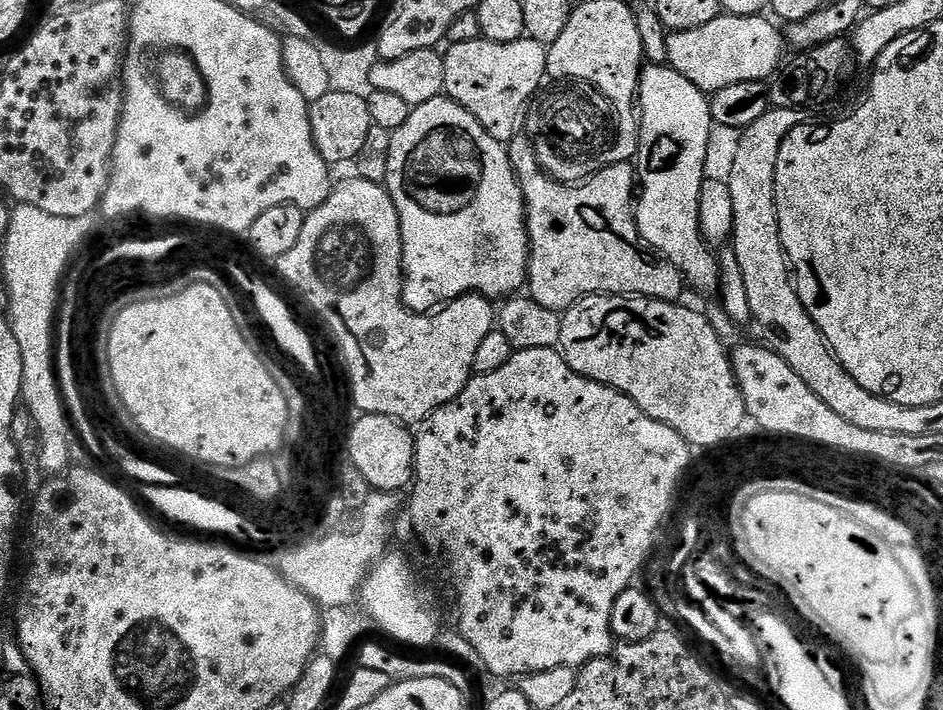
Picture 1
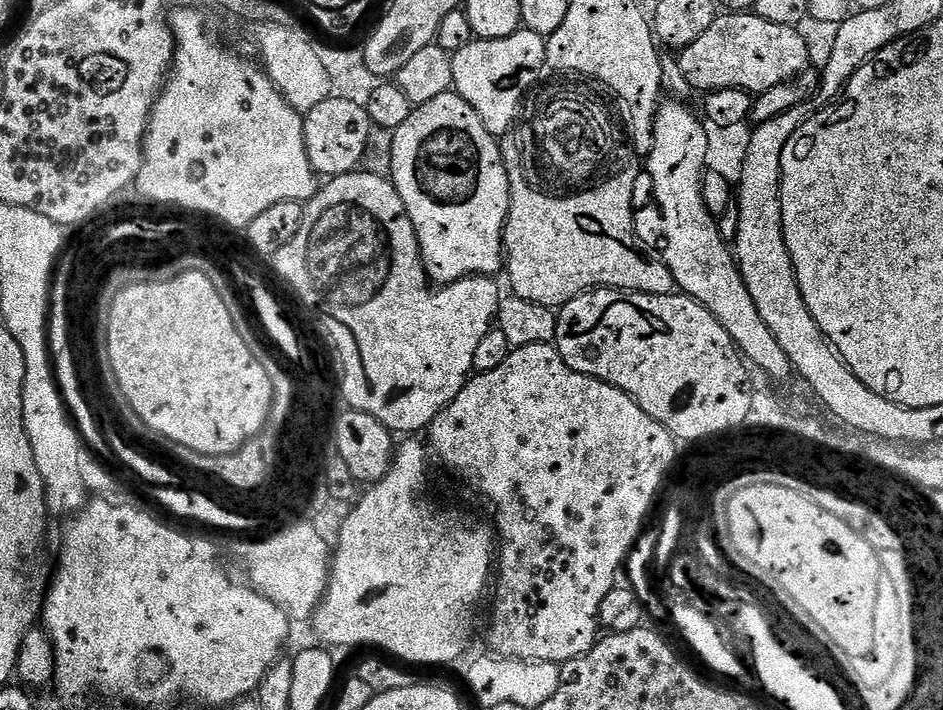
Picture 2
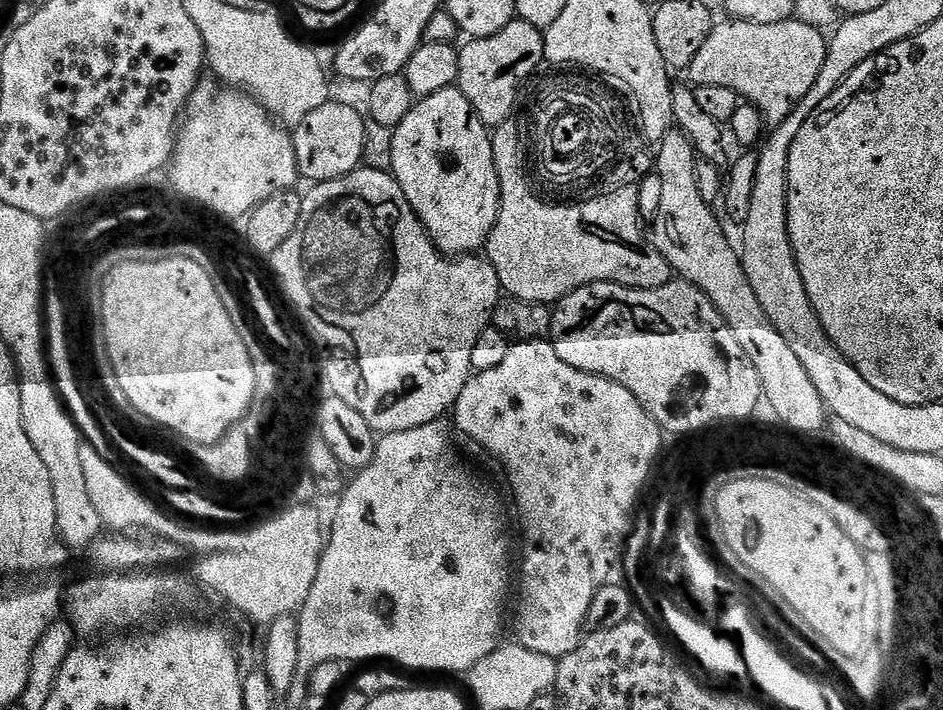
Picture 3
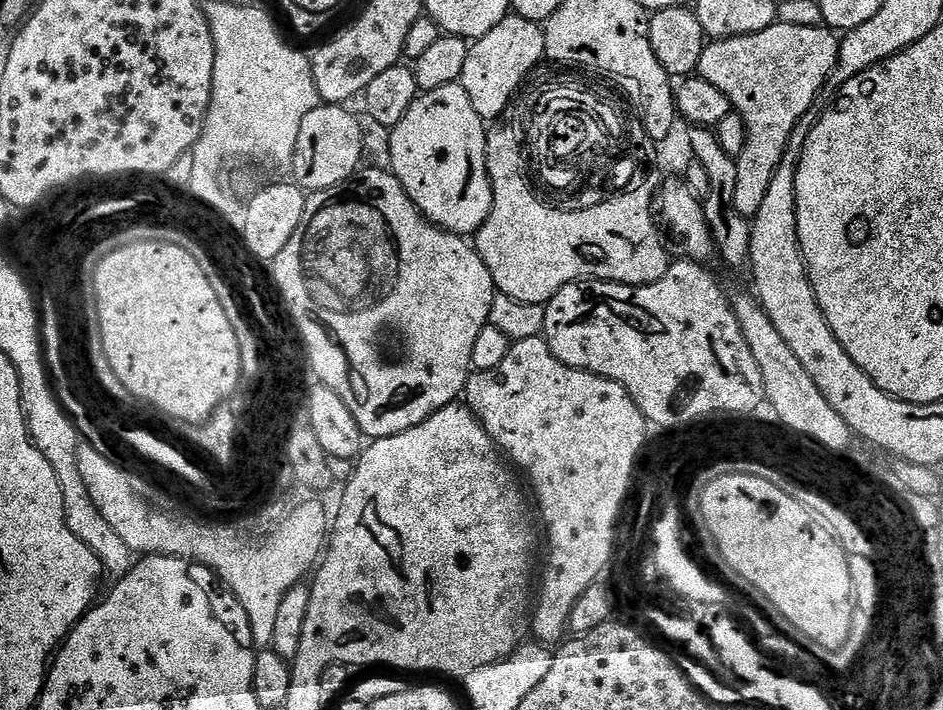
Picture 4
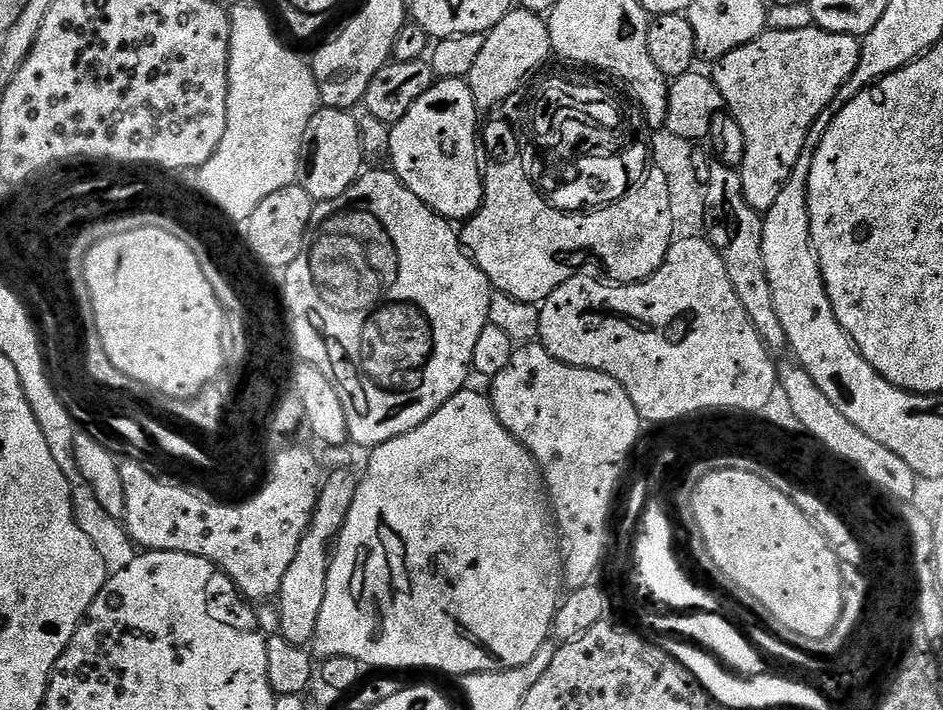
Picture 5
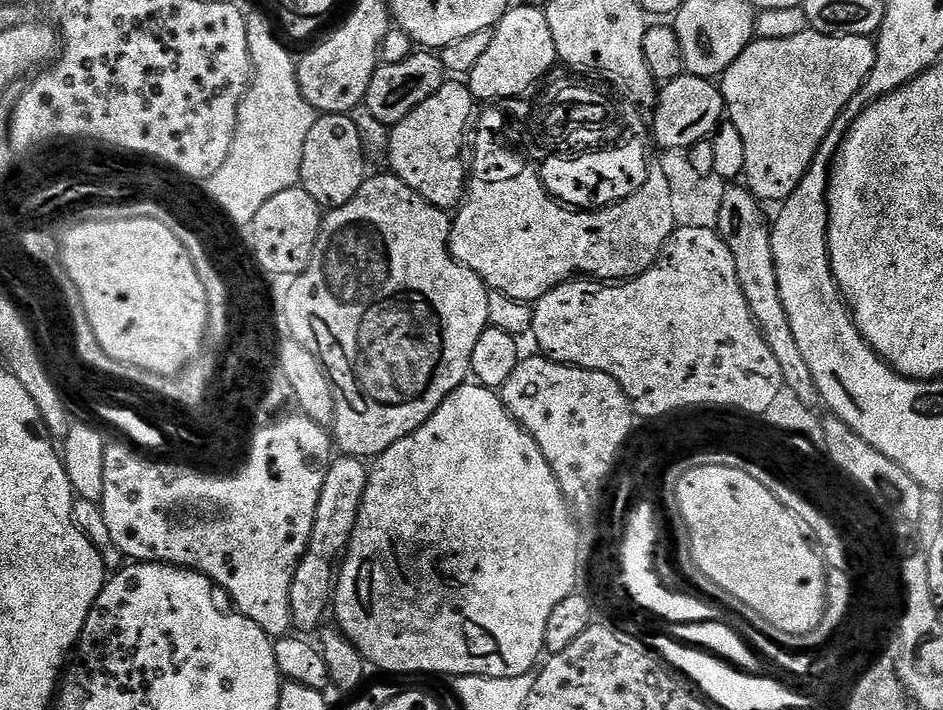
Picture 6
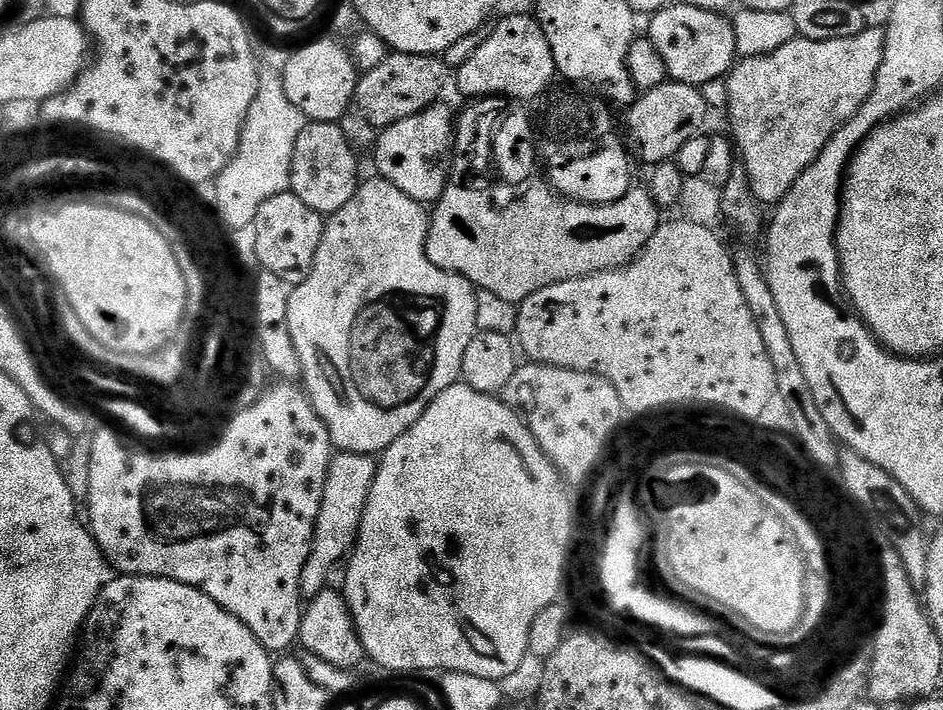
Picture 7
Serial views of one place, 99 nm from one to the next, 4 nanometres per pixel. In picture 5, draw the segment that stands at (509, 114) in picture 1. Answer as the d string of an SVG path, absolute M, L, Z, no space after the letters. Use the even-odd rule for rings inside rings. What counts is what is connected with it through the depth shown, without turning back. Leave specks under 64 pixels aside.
M523 10L508 12L506 18L502 18L502 22L484 36L484 45L474 62L474 70L470 70L466 78L477 109L496 108L503 100L510 99L520 87L525 87L533 73L549 63L548 55L551 57L553 52L548 21L543 15Z

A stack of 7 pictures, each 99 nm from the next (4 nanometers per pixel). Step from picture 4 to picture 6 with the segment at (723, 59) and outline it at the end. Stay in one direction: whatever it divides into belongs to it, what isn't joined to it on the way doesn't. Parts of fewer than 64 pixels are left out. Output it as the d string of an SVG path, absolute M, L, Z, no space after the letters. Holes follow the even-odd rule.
M809 30L794 38L753 39L725 70L718 87L724 93L727 119L738 126L746 146L746 166L742 177L749 192L761 202L783 202L802 182L806 170L818 154L820 143L851 105L854 94L874 68L876 45L872 36L828 36Z

